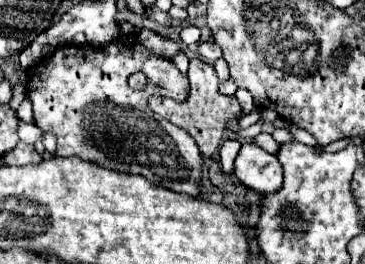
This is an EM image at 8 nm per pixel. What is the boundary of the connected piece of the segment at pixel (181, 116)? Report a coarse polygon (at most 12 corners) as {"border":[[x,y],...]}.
{"border":[[189,63],[185,103],[153,97],[151,109],[185,129],[205,157],[241,115],[235,97],[217,91],[209,63]]}

